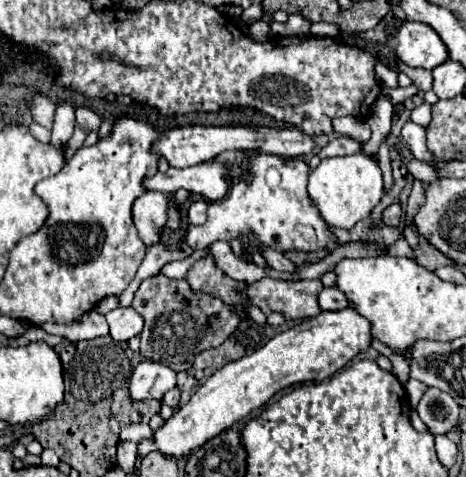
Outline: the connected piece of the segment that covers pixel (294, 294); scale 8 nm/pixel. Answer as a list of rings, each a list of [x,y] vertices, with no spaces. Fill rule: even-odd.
[[[206,255],[202,259],[198,259],[188,275],[186,275],[186,281],[190,285],[192,291],[198,291],[198,293],[208,293],[210,297],[218,297],[224,301],[226,307],[230,307],[236,315],[240,315],[242,319],[248,319],[246,315],[246,307],[250,305],[256,305],[260,307],[266,315],[270,315],[272,311],[278,311],[282,313],[286,319],[310,319],[310,317],[316,317],[322,309],[318,305],[318,293],[322,291],[322,281],[320,279],[312,279],[312,281],[276,281],[276,279],[270,279],[270,277],[264,277],[260,281],[254,281],[254,283],[244,283],[244,281],[234,281],[230,279],[212,259],[212,255]]]

